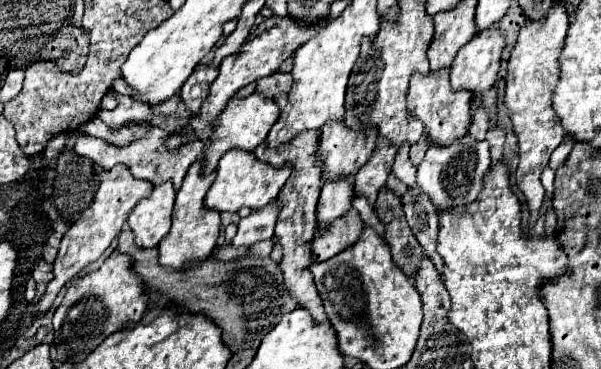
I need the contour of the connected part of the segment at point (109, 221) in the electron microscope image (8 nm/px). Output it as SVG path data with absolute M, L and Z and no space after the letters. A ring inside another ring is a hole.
M117 164L117 166L113 166L113 168L107 172L107 178L99 184L99 190L97 190L97 194L95 194L95 198L93 198L91 208L83 212L83 216L79 218L79 222L73 224L73 226L67 230L67 234L63 236L63 240L61 240L59 254L57 254L57 258L55 258L55 262L53 262L55 278L49 282L45 296L39 300L39 308L37 308L39 314L47 312L47 310L53 306L57 292L67 284L67 280L75 278L85 266L89 266L91 262L95 262L95 260L105 252L105 248L107 248L107 246L115 240L115 236L123 230L123 226L125 226L125 222L127 222L129 210L137 204L137 200L149 196L149 194L153 192L153 188L155 188L155 186L153 186L151 182L135 178L135 176L131 174L129 166L125 166L125 164Z

